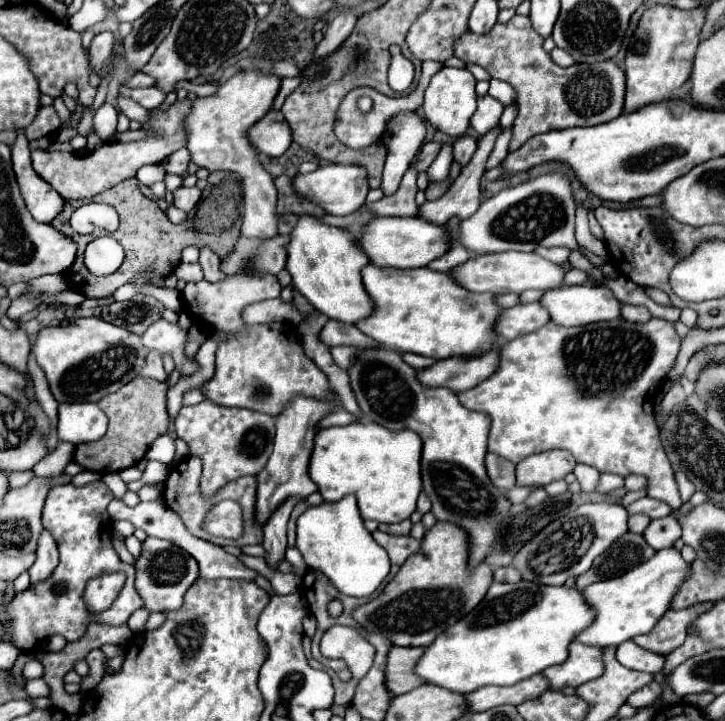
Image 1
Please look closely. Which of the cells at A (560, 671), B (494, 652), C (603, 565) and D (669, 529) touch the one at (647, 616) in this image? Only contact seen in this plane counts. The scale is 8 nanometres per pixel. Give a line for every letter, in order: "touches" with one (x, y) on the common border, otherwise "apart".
A: touches (589, 643)
B: touches (595, 616)
C: touches (621, 574)
D: touches (665, 548)

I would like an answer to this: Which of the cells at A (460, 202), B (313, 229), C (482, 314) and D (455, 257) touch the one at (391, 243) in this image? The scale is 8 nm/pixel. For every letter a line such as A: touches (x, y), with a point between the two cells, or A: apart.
A: touches (430, 221)
B: touches (362, 248)
C: touches (396, 266)
D: touches (439, 256)

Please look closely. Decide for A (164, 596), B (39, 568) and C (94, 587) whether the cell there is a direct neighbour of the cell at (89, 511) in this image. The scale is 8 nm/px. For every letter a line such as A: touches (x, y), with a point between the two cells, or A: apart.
A: touches (134, 586)
B: touches (59, 556)
C: touches (116, 595)

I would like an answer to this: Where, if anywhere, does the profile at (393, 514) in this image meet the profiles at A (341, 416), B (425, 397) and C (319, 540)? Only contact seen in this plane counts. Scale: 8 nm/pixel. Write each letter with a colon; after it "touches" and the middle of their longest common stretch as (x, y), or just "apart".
A: touches (337, 425)
B: touches (401, 430)
C: touches (356, 502)

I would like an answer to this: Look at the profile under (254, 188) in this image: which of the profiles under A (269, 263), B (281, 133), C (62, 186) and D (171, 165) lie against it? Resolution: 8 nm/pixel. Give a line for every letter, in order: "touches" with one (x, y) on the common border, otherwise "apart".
A: touches (258, 237)
B: touches (251, 126)
C: touches (185, 126)
D: touches (189, 153)

